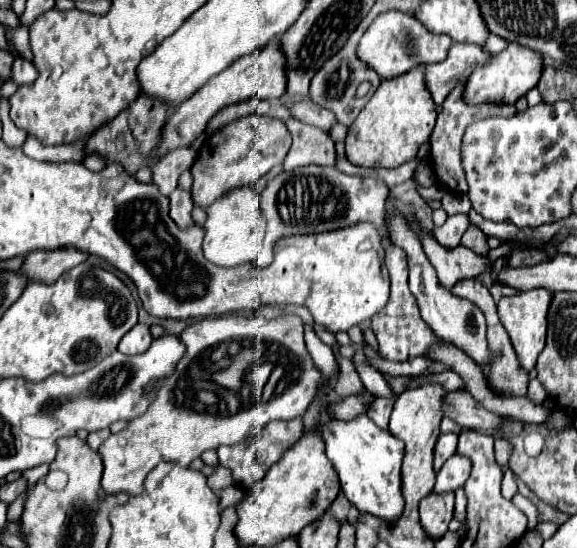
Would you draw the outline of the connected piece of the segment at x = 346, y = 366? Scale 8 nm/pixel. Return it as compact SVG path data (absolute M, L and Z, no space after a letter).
M337 343L331 346L341 372L340 377L334 386L335 393L339 396L346 397L365 392L366 389L363 386L352 361L340 356L338 346Z

